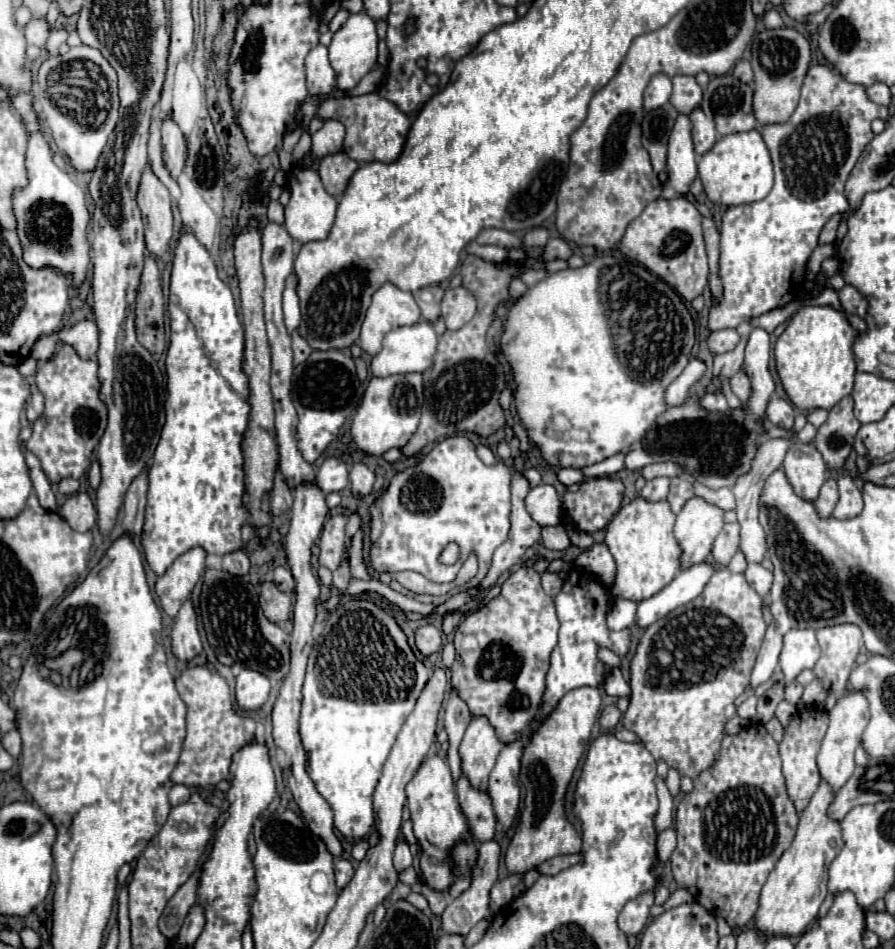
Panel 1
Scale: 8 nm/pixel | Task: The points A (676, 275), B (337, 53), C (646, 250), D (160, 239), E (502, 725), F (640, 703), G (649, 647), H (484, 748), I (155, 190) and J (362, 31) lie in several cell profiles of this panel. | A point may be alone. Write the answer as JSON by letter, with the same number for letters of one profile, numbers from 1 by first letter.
{"A":1,"B":2,"C":1,"D":3,"E":4,"F":5,"G":5,"H":6,"I":3,"J":2}

